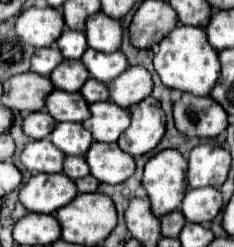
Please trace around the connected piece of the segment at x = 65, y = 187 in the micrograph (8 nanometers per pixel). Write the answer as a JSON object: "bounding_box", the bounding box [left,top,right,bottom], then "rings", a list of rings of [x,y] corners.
{"bounding_box":[19,174,77,214],"rings":[[[35,174],[19,192],[21,204],[29,212],[53,214],[77,196],[75,182],[65,174]]]}

